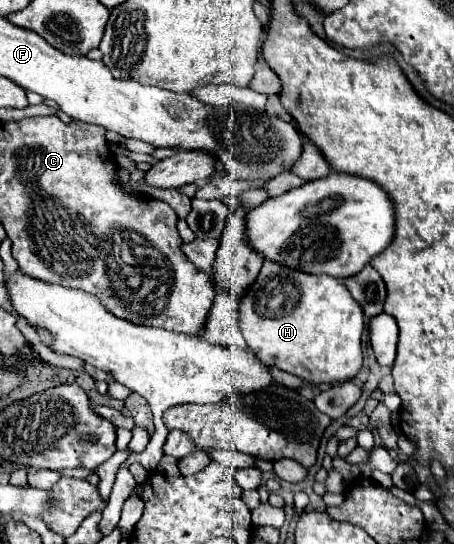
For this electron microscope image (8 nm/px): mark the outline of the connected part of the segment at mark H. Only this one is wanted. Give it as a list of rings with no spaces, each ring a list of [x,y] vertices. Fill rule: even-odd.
[[[265,260],[259,278],[239,302],[239,322],[247,346],[261,362],[305,382],[347,382],[361,370],[363,310],[337,278],[313,276]]]

